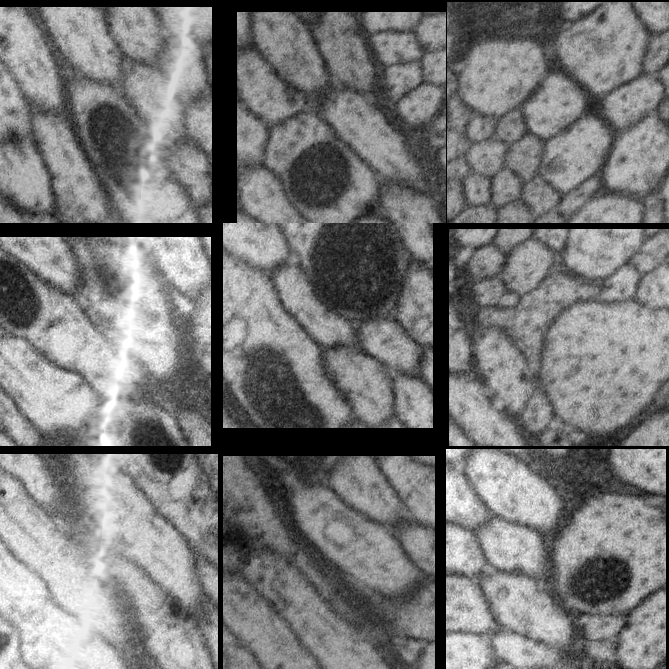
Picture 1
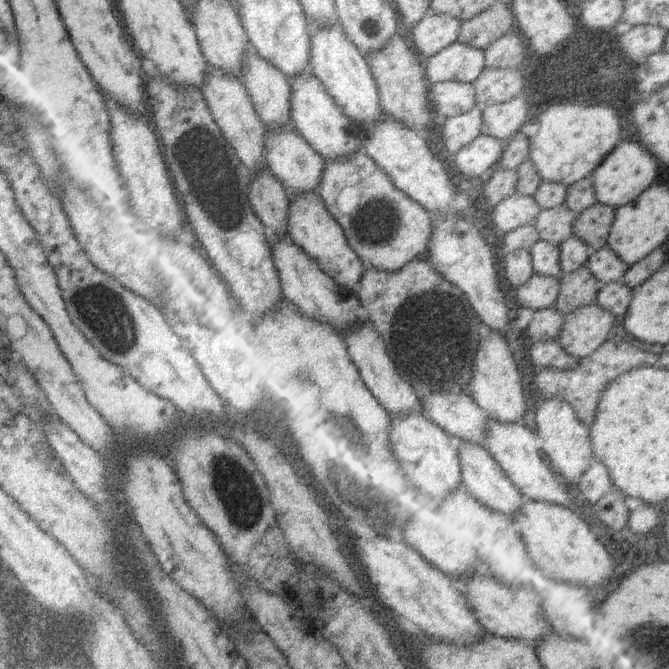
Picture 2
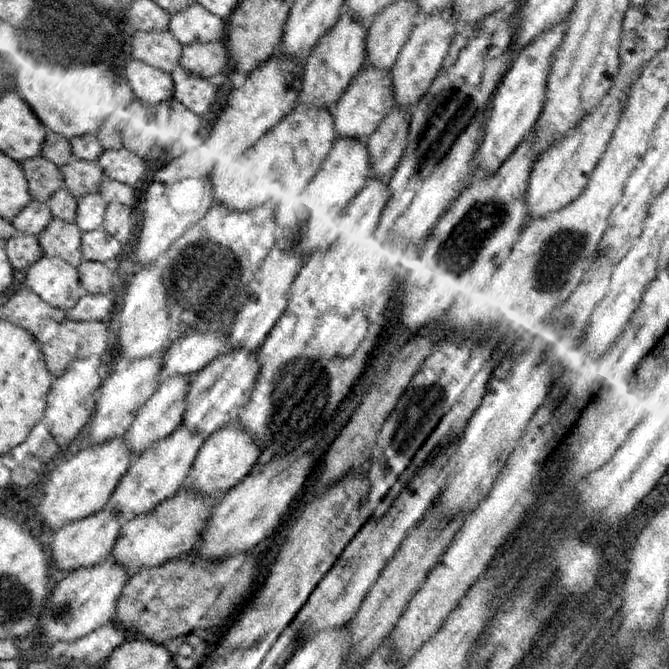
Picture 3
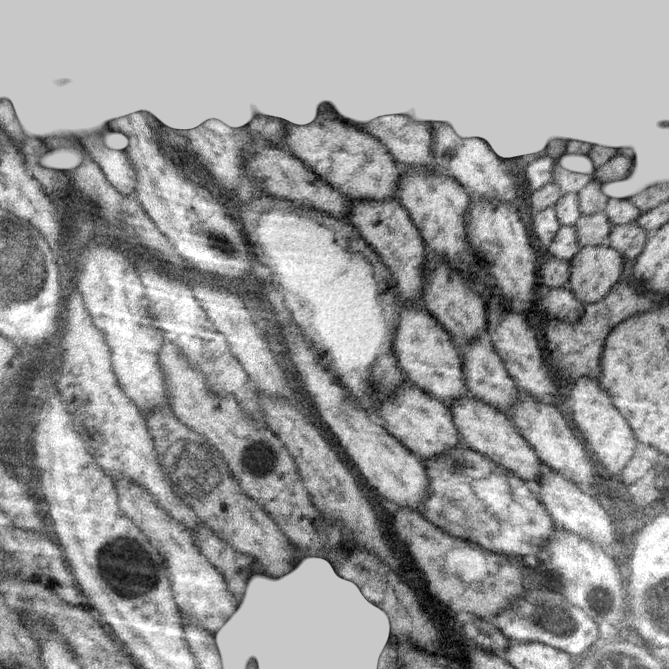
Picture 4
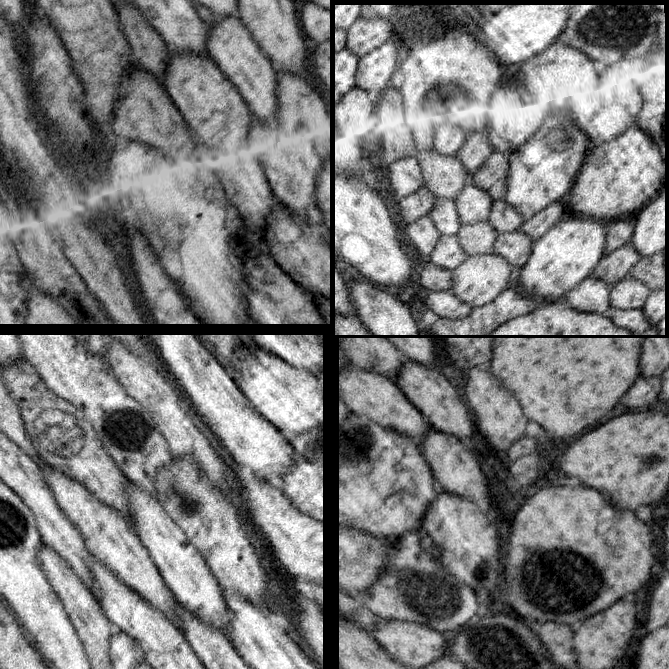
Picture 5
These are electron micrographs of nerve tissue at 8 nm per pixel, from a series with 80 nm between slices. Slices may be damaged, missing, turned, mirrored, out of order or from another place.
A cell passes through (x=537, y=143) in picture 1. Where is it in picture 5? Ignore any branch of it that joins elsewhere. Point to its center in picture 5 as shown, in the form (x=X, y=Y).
(x=494, y=176)

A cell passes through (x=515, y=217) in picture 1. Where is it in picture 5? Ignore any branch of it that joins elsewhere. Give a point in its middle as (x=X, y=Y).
(x=477, y=240)

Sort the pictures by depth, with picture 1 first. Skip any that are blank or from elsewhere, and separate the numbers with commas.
1, 2, 3, 4, 5

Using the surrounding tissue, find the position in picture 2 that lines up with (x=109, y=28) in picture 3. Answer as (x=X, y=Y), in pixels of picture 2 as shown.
(x=538, y=67)

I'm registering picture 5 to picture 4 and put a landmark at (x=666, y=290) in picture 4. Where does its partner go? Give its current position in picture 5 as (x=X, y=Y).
(x=555, y=292)

